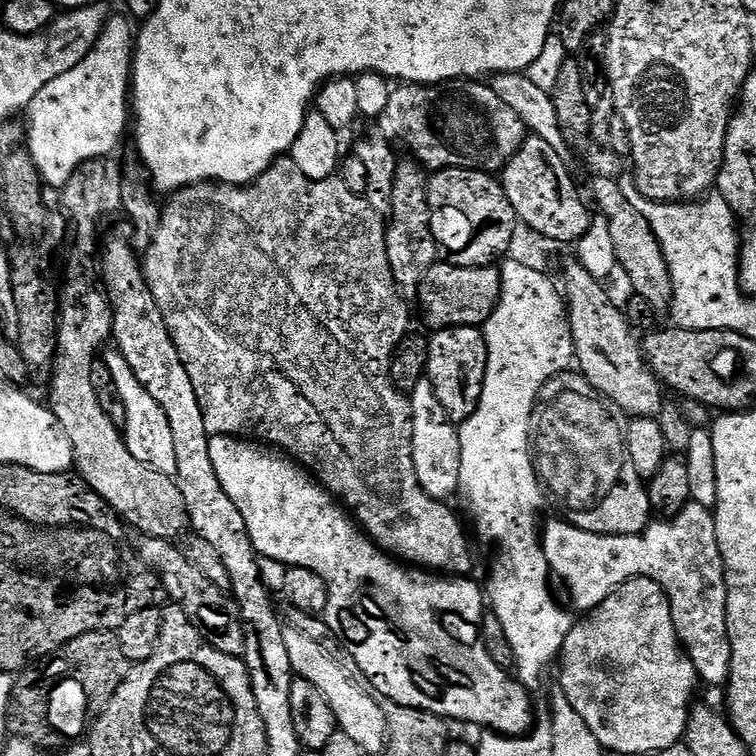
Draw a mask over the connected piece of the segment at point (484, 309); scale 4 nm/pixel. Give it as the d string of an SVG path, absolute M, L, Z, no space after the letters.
M437 262L422 278L418 295L420 312L428 330L441 332L447 328L480 328L500 301L500 269L496 266L459 268L447 262Z

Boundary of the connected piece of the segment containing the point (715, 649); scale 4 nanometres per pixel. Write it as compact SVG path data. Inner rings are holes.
M690 502L676 516L653 519L638 536L599 536L581 528L574 528L567 519L560 518L543 525L542 541L551 579L568 591L573 604L571 607L577 613L591 612L633 577L646 576L660 585L672 607L676 637L696 668L697 677L703 683L705 680L708 684L727 685L732 661L732 647L728 633L728 587L724 577L724 559L718 546L713 509L703 508L700 504Z

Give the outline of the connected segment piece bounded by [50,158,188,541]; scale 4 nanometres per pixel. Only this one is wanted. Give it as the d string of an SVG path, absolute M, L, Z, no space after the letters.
M105 158L103 160L91 160L84 164L66 182L64 187L59 189L60 204L68 215L68 220L73 224L70 228L70 240L72 236L72 253L68 256L68 270L64 288L59 293L60 315L56 321L56 362L52 365L50 373L50 389L52 388L52 401L50 407L52 413L58 418L62 430L66 430L66 438L72 443L72 458L75 471L81 480L88 485L91 491L98 493L107 502L109 509L117 517L129 520L138 531L144 532L145 537L153 536L159 540L175 541L176 536L186 532L186 502L180 493L175 479L171 475L156 472L153 468L147 468L130 450L125 446L122 439L121 429L116 428L114 422L106 416L105 410L99 401L99 394L95 392L93 379L91 378L91 367L97 362L98 354L96 347L112 336L112 304L108 301L107 291L98 286L98 280L92 275L98 272L98 257L102 252L102 235L100 236L100 223L107 216L120 216L123 213L122 204L122 180L123 167L121 161L116 158Z

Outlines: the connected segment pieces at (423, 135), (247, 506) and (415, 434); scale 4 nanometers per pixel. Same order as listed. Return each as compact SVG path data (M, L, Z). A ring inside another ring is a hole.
M462 80L439 86L435 84L406 84L393 87L389 94L389 106L378 120L379 135L397 145L405 144L417 164L429 173L441 172L447 168L461 168L489 174L503 173L504 168L520 153L526 139L522 118L494 94L487 83Z
M214 436L210 439L210 462L214 462L214 474L218 474L218 482L222 482L222 490L228 495L230 502L234 502L234 506L238 506L238 514L242 514L242 518L246 518L246 530L250 534L257 553L266 558L276 559L287 566L314 570L322 577L328 591L328 605L322 617L323 623L328 623L327 631L332 636L336 635L344 643L344 648L352 655L353 662L372 679L373 686L377 688L375 691L381 697L383 697L382 695L389 696L394 702L393 705L401 708L417 708L420 712L432 712L448 722L465 720L468 724L481 724L484 730L491 730L501 736L523 737L533 727L532 700L528 697L531 696L529 689L524 688L518 679L511 675L508 677L504 673L506 671L502 665L491 657L483 640L476 638L481 635L483 614L486 611L486 596L481 585L479 588L472 578L445 578L443 575L429 574L424 570L409 570L403 563L397 562L393 557L377 548L371 539L357 527L353 517L337 503L332 493L317 483L299 463L293 462L283 455L280 457L275 454L280 455L248 438Z
M426 378L417 380L410 394L411 406L411 449L414 450L415 474L418 475L419 485L425 490L428 497L435 500L448 502L451 497L460 492L461 474L461 438L459 427L449 418L443 409L437 395L433 392L433 386Z

